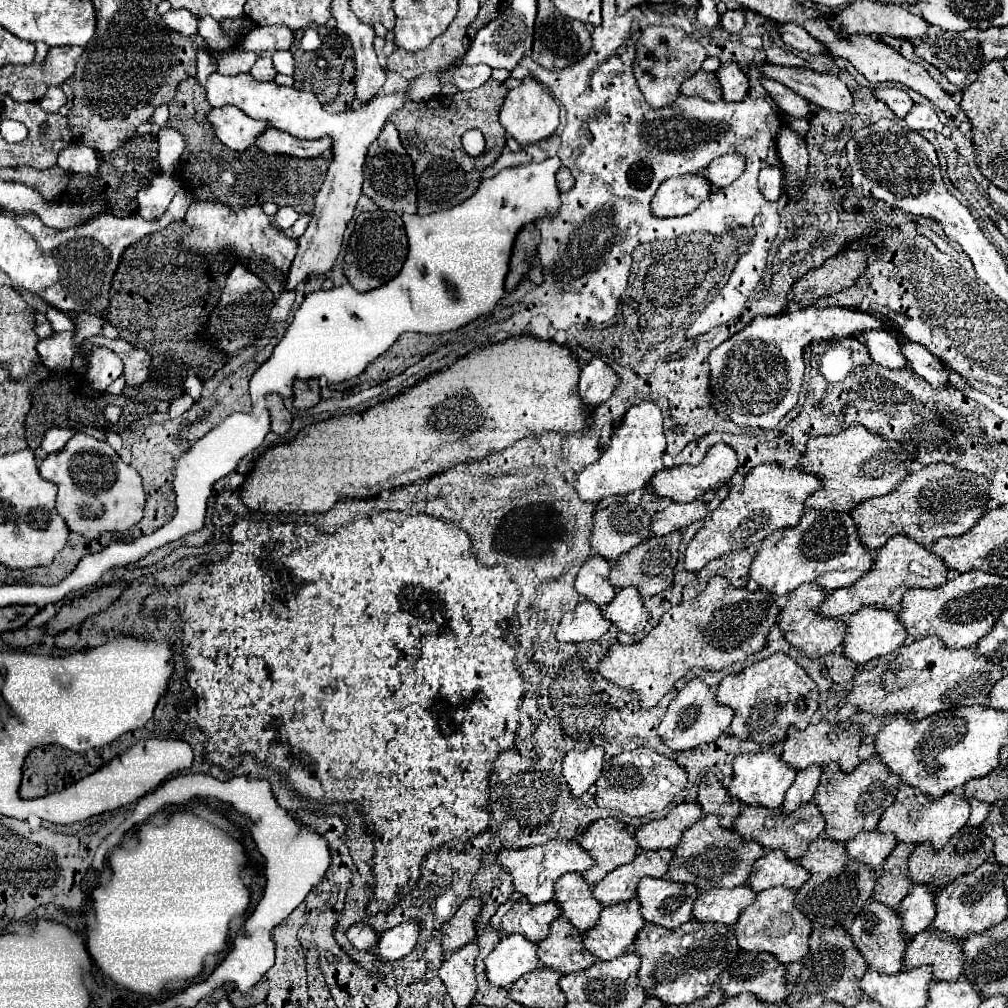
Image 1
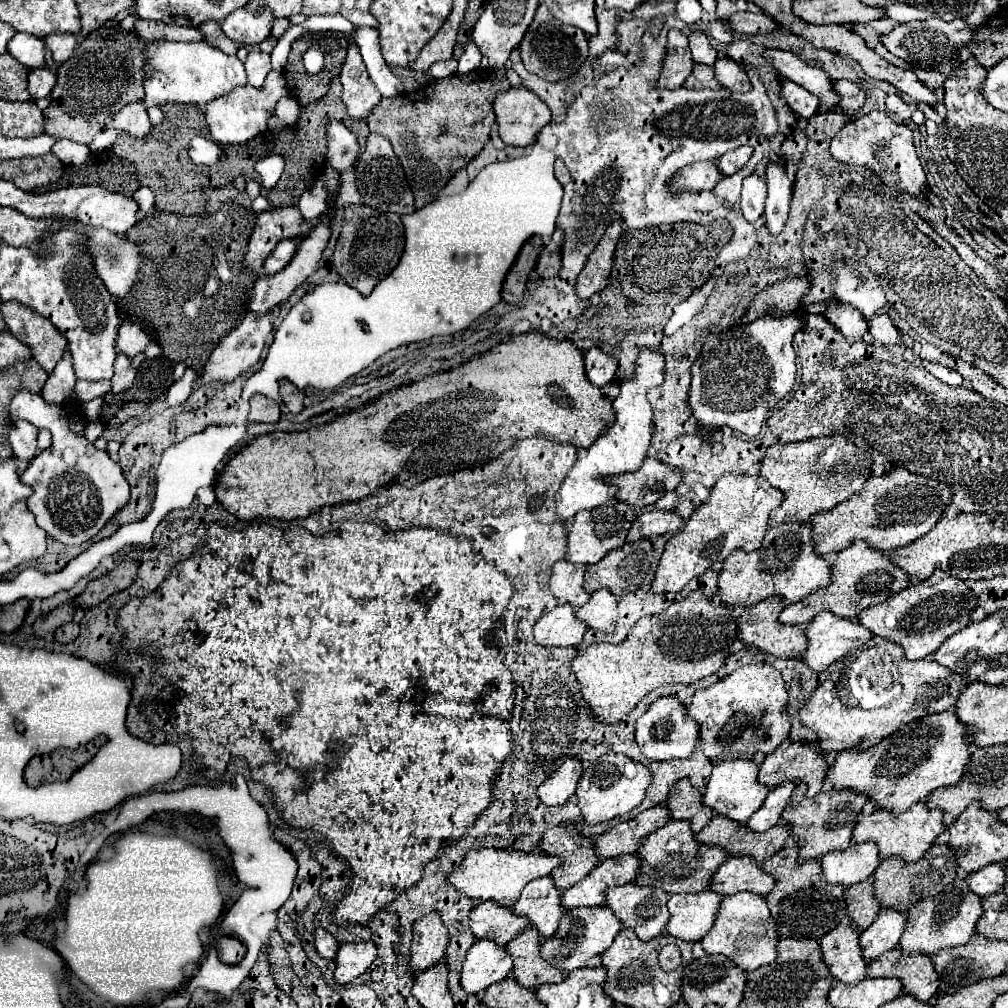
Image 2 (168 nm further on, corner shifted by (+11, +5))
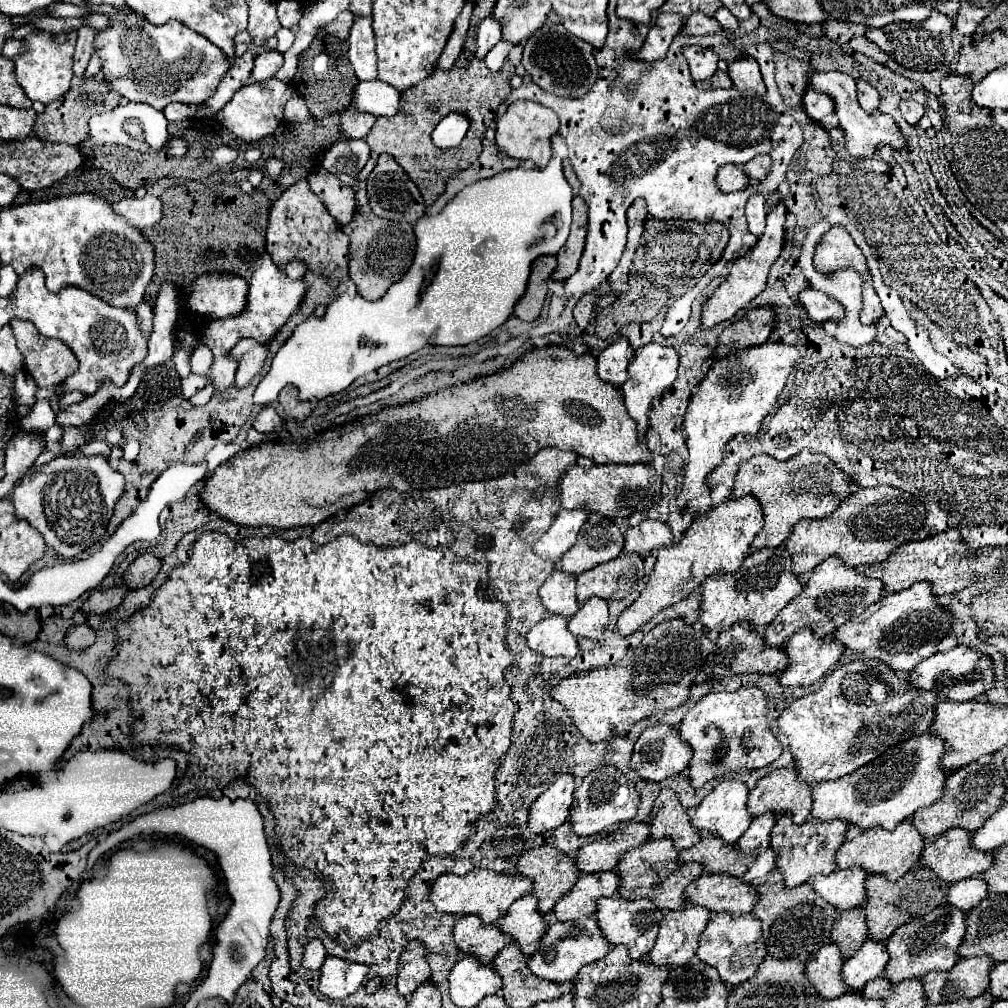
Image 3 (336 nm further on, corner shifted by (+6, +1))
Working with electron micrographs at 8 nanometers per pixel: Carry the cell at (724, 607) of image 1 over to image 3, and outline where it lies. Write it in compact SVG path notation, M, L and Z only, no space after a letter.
M679 618L665 620L665 622L657 624L649 634L645 634L643 642L637 648L633 648L623 660L619 660L617 664L611 664L611 666L597 668L587 674L577 674L577 676L569 676L569 678L561 680L559 686L551 692L551 698L557 700L559 704L563 704L571 724L575 724L575 728L583 734L585 740L605 742L615 736L625 736L629 732L629 728L633 728L633 724L637 724L657 712L677 708L687 700L691 682L699 674L703 660L715 652L715 642L707 640L705 634L707 634L707 630L703 630L699 624L685 624Z

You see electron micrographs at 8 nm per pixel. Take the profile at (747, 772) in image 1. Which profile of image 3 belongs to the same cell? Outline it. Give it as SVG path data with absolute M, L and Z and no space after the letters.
M737 780L717 784L697 806L697 812L691 814L693 828L697 828L697 832L717 834L727 844L735 844L751 824L747 794L747 786Z

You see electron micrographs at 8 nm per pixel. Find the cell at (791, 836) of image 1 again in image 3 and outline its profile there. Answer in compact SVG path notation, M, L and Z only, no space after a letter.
M707 834L693 848L679 852L679 862L699 862L707 874L725 874L725 876L743 876L747 868L755 862L751 856L743 856L735 846L725 844L715 834Z

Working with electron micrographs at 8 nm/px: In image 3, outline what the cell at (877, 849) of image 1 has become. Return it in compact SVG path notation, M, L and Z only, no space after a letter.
M859 866L847 870L835 870L829 876L811 878L813 890L837 910L853 910L865 900L865 878L867 872Z

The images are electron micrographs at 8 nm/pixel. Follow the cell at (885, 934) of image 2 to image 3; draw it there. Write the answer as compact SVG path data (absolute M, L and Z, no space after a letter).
M867 940L857 950L857 954L843 964L841 976L843 976L843 982L847 984L849 992L857 992L869 980L881 976L887 960L889 960L889 954L885 950L885 942Z

